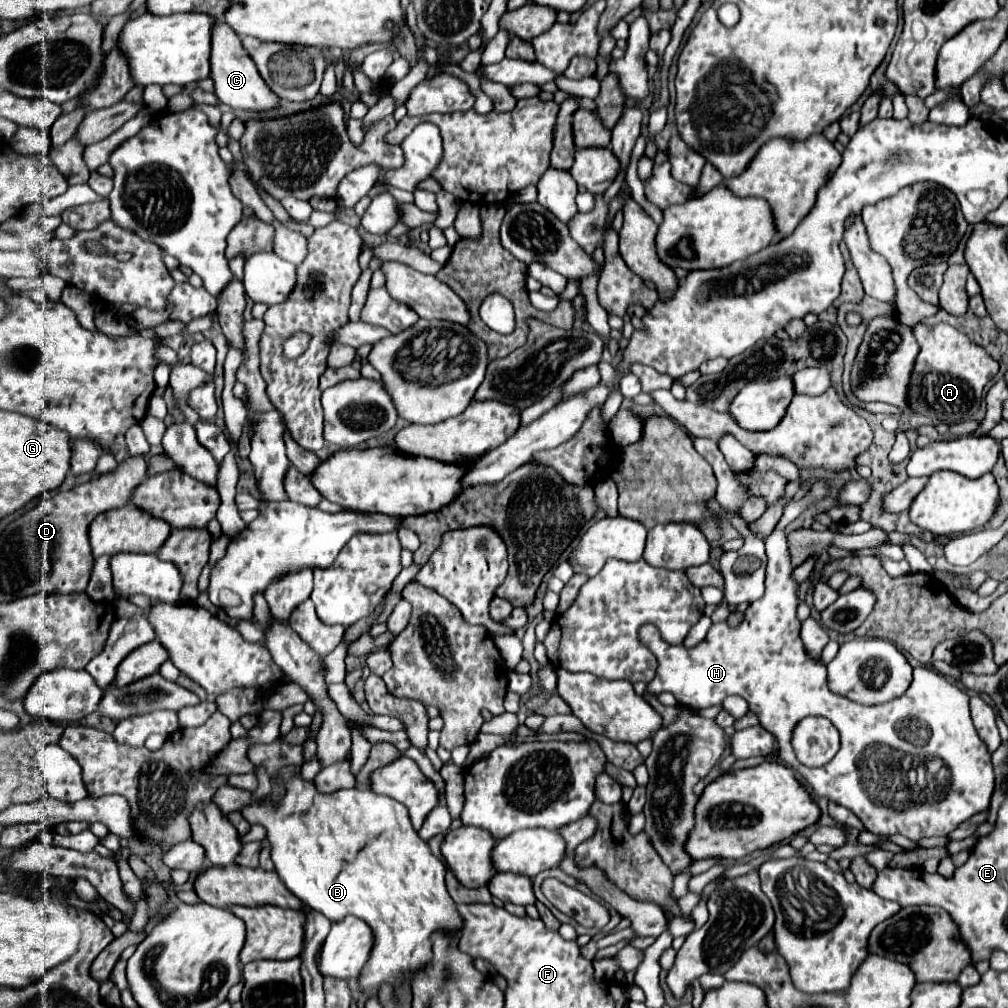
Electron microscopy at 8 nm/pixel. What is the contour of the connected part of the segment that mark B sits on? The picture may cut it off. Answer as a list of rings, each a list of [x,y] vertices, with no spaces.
[[[288,766],[288,768],[282,768],[278,772],[278,776],[282,776],[286,780],[286,796],[282,798],[280,806],[274,808],[270,804],[270,800],[266,802],[252,802],[248,808],[242,810],[242,816],[250,822],[250,824],[260,824],[268,830],[268,840],[272,844],[272,860],[276,864],[276,872],[278,876],[282,878],[282,882],[286,884],[286,888],[290,892],[294,892],[302,902],[306,902],[306,906],[314,908],[316,912],[324,914],[330,922],[336,922],[336,918],[344,918],[348,914],[356,916],[356,918],[362,918],[370,928],[372,928],[372,934],[374,934],[374,946],[372,946],[372,952],[370,952],[370,958],[366,960],[360,976],[358,976],[358,984],[360,984],[360,990],[362,992],[368,992],[368,990],[376,990],[380,988],[382,984],[390,984],[392,988],[402,988],[406,980],[412,980],[420,970],[426,970],[428,962],[432,960],[432,940],[430,936],[434,932],[442,932],[442,934],[460,934],[460,930],[464,928],[464,922],[462,922],[462,916],[458,912],[458,906],[456,902],[450,898],[450,894],[446,892],[446,886],[444,886],[444,874],[446,874],[446,866],[440,858],[436,858],[432,852],[430,852],[430,846],[418,836],[418,832],[410,826],[410,818],[406,814],[406,808],[396,802],[394,798],[390,796],[378,796],[370,790],[360,790],[360,788],[346,788],[346,790],[338,790],[334,794],[318,794],[314,790],[314,784],[308,784],[308,782],[302,782],[300,774],[294,774],[300,766]]]

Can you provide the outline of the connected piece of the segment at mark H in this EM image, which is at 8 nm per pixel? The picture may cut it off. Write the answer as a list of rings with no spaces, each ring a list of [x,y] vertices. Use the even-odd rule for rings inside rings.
[[[818,482],[812,486],[812,492],[808,496],[804,496],[800,502],[790,500],[784,506],[784,516],[782,516],[780,524],[766,538],[766,556],[768,556],[766,592],[760,600],[756,600],[748,606],[748,610],[744,614],[744,622],[738,628],[730,628],[730,626],[726,626],[726,622],[712,624],[704,642],[700,642],[696,648],[684,648],[684,646],[670,646],[666,642],[662,642],[662,638],[660,638],[658,630],[654,630],[654,626],[642,626],[642,630],[640,630],[642,642],[646,642],[646,646],[650,646],[658,658],[658,670],[656,670],[656,676],[646,686],[646,694],[672,692],[680,704],[686,704],[686,706],[692,706],[698,710],[722,704],[722,700],[726,696],[738,694],[748,702],[750,712],[754,712],[760,718],[760,724],[778,738],[778,742],[780,742],[778,760],[782,764],[788,764],[790,768],[794,768],[804,778],[804,782],[812,788],[812,792],[816,796],[826,798],[830,802],[836,802],[836,804],[852,810],[862,820],[862,824],[868,828],[868,832],[890,834],[890,836],[902,834],[914,842],[922,840],[924,836],[946,836],[958,824],[962,824],[966,818],[986,810],[990,804],[990,796],[994,792],[994,770],[992,770],[990,754],[986,750],[986,744],[978,738],[976,728],[972,724],[970,708],[968,708],[968,694],[964,690],[960,690],[958,686],[950,684],[944,676],[932,672],[928,666],[918,666],[918,668],[914,668],[914,680],[912,680],[910,688],[900,698],[890,700],[886,704],[878,704],[878,706],[862,706],[862,704],[856,704],[848,698],[836,696],[828,690],[826,666],[822,666],[820,660],[814,660],[806,652],[806,648],[800,640],[800,622],[796,618],[796,606],[798,606],[796,586],[798,584],[790,578],[792,566],[790,566],[790,558],[786,558],[784,528],[804,510],[804,506],[810,500],[824,498],[824,496],[826,496],[826,484]],[[804,716],[824,716],[824,718],[832,720],[840,732],[842,746],[840,746],[838,754],[826,766],[806,768],[794,758],[794,750],[790,748],[790,730]],[[886,754],[888,756],[894,754],[892,756],[894,760],[896,760],[896,756],[900,756],[900,758],[920,756],[920,760],[934,758],[936,760],[934,770],[940,770],[938,772],[938,788],[934,788],[934,790],[940,790],[940,798],[936,802],[930,800],[930,802],[922,802],[922,804],[912,804],[904,810],[894,810],[888,806],[874,804],[868,798],[868,790],[872,790],[872,786],[874,786],[874,790],[884,790],[884,782],[878,782],[878,780],[874,782],[872,774],[882,774],[880,770],[888,768]]]

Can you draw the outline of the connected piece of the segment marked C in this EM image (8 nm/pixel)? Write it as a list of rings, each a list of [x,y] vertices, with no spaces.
[[[218,18],[214,22],[214,28],[210,32],[212,48],[210,48],[210,78],[214,80],[214,94],[218,100],[228,104],[234,110],[266,110],[276,106],[278,98],[272,94],[272,90],[264,84],[260,78],[252,58],[242,50],[240,38],[234,34],[234,30],[224,22],[224,18]]]

